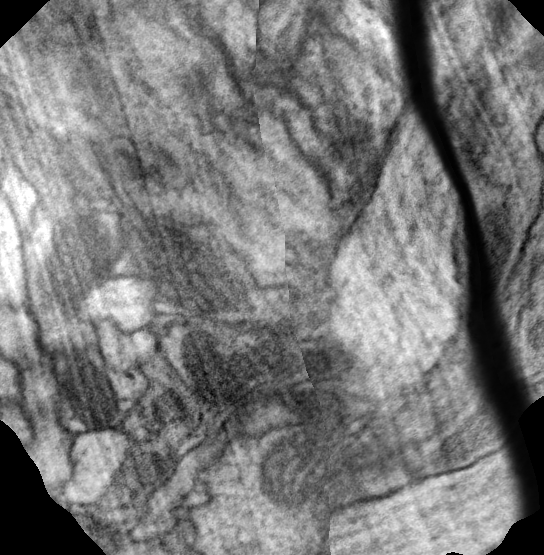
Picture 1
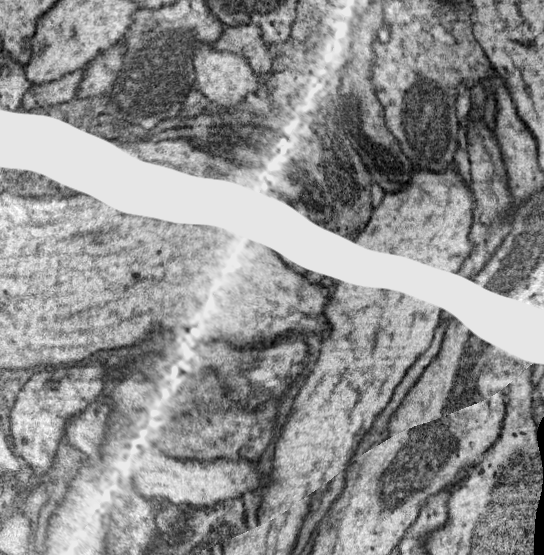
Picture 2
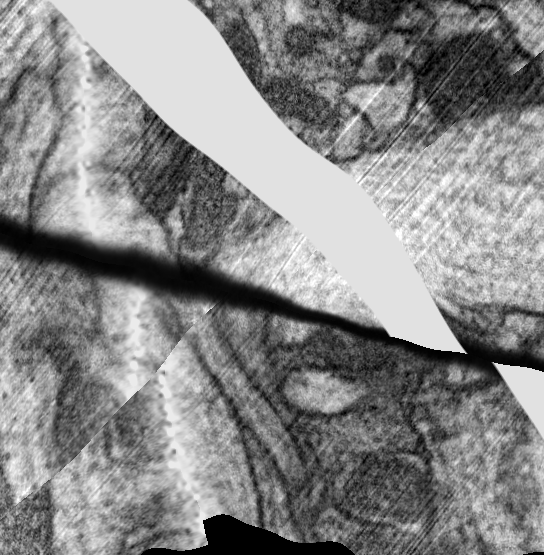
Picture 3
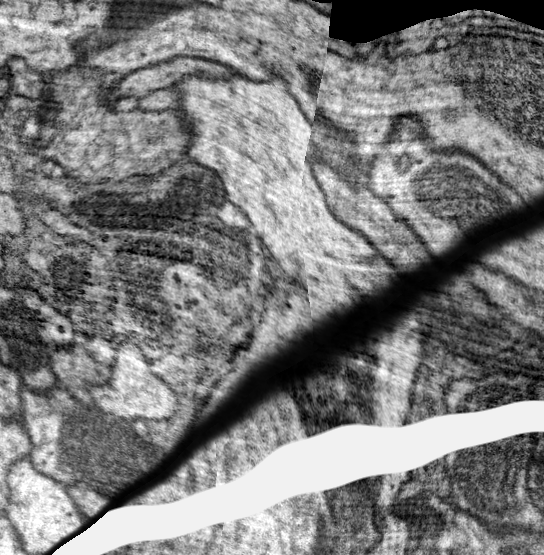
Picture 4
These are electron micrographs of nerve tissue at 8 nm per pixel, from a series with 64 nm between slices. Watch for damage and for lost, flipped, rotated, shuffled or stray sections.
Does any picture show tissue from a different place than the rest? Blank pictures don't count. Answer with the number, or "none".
none

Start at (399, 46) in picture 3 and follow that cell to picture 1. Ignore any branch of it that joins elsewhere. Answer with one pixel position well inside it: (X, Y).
(122, 351)

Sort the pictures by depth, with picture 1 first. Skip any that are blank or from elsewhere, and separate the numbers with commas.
1, 2, 4, 3

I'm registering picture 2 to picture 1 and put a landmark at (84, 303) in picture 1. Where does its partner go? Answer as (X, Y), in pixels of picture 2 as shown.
(196, 48)

